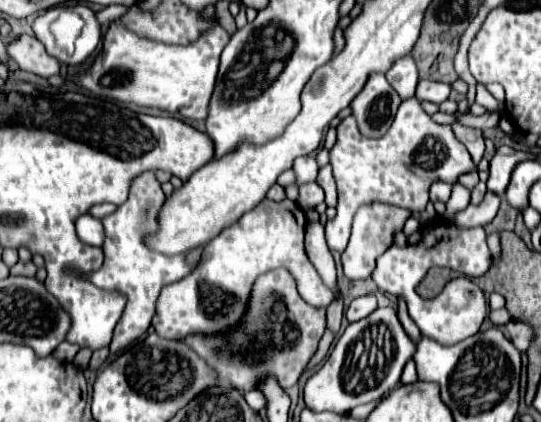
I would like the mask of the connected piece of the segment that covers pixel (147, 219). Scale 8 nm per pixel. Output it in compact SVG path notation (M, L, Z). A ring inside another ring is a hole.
M152 170L142 172L140 176L136 176L132 180L128 200L122 206L118 206L114 214L102 218L104 236L106 236L104 264L98 272L90 272L87 278L98 288L120 290L128 296L128 304L124 308L124 314L122 314L122 318L114 330L114 338L110 342L112 352L124 350L130 342L142 338L152 324L158 294L160 294L162 286L168 286L168 284L174 284L174 282L186 278L186 274L194 272L200 264L200 260L190 264L188 252L176 254L176 256L166 256L156 250L150 250L148 244L144 242L146 236L152 236L158 230L158 214L162 210L164 200L166 200L166 194L162 192L162 186L160 186L156 174Z

